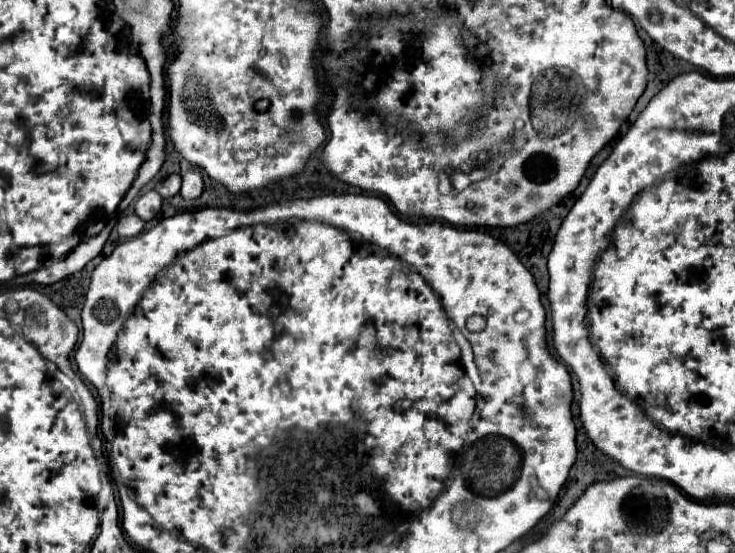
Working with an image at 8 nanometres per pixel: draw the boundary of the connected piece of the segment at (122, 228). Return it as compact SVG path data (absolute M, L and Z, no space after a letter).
M125 215L117 223L117 231L121 237L135 237L143 231L145 221L141 221L137 215Z

